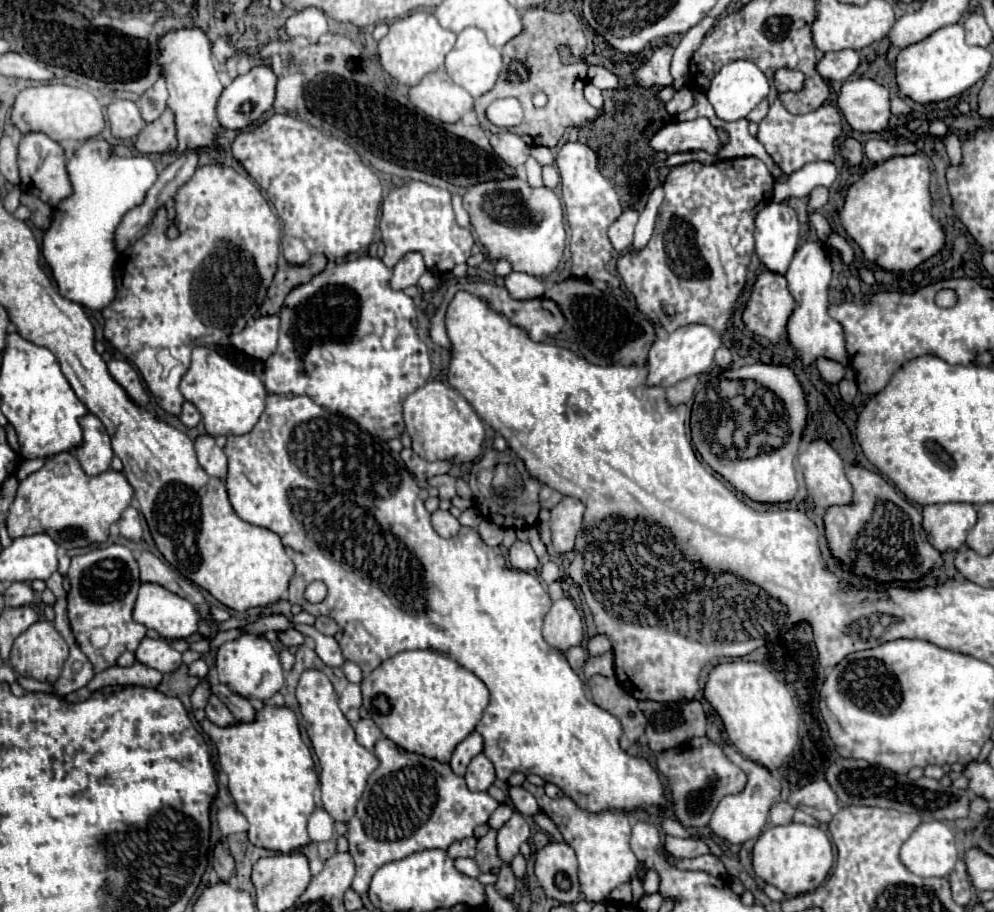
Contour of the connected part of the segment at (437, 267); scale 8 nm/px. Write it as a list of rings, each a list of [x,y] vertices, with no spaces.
[[[410,180],[404,186],[390,190],[390,194],[384,198],[380,234],[382,242],[386,244],[382,262],[388,268],[394,268],[396,262],[406,256],[406,252],[420,252],[424,256],[426,268],[434,274],[446,274],[452,270],[452,266],[466,262],[474,246],[472,232],[460,228],[454,220],[450,192],[418,180]]]

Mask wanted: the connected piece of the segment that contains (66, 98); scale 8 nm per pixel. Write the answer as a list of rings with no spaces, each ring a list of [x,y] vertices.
[[[40,84],[24,88],[14,102],[12,122],[22,134],[36,130],[48,134],[52,140],[88,140],[104,130],[104,112],[98,98],[86,90],[68,84]]]

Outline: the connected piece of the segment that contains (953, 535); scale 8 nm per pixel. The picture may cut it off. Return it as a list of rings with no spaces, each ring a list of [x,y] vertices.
[[[930,504],[924,506],[924,530],[928,542],[938,552],[960,550],[966,534],[976,524],[976,508],[972,504]]]

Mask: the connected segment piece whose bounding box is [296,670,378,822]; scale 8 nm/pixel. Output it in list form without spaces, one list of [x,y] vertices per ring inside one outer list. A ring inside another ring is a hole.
[[[304,670],[296,688],[296,698],[300,702],[302,718],[306,720],[312,748],[320,760],[320,788],[324,810],[334,820],[348,822],[356,812],[356,802],[364,792],[368,776],[376,770],[378,760],[372,752],[356,742],[354,728],[338,708],[338,696],[326,674],[318,670]]]

